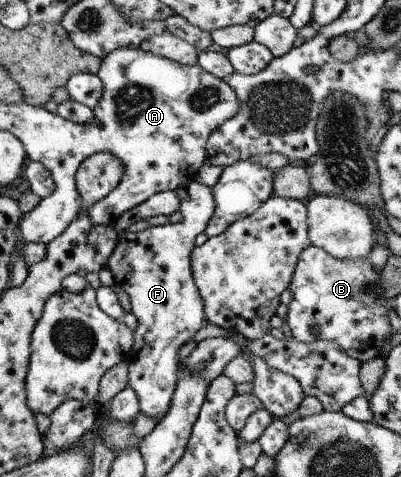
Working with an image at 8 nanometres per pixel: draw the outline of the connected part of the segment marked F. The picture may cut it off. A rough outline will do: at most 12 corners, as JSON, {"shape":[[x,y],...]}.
{"shape":[[212,187],[175,191],[183,221],[120,231],[106,265],[138,321],[140,412],[167,415],[177,351],[205,325],[191,255]]}

